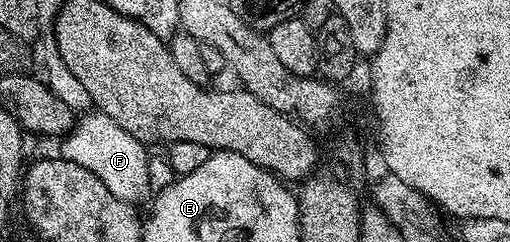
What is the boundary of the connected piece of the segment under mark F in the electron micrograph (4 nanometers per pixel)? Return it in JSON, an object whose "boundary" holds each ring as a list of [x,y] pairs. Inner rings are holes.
{"boundary":[[[91,111],[80,116],[61,144],[63,145],[59,149],[60,156],[65,157],[69,162],[86,167],[97,178],[101,178],[107,189],[123,202],[137,205],[146,196],[146,199],[150,196],[151,175],[146,146],[134,139],[127,131],[123,131],[105,113]]]}

